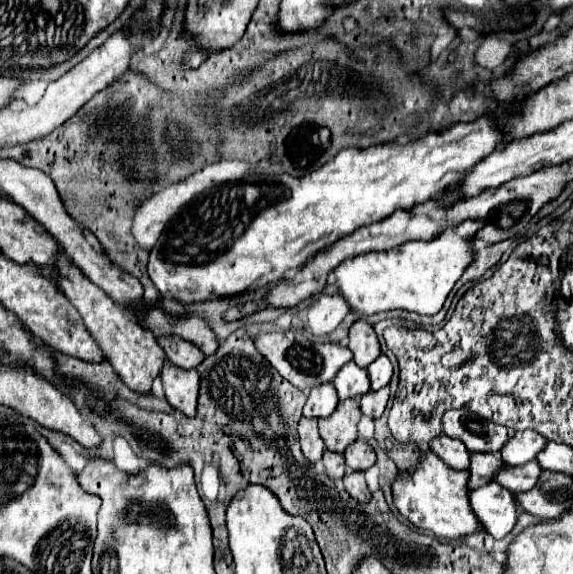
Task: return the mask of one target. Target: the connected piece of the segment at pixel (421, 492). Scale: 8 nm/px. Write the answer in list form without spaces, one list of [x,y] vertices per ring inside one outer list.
[[[432,451],[424,453],[418,465],[412,471],[400,471],[392,481],[394,505],[402,517],[414,523],[418,529],[432,531],[442,539],[462,539],[474,531],[480,531],[482,525],[474,519],[474,513],[468,503],[468,471],[456,471],[448,467]]]

